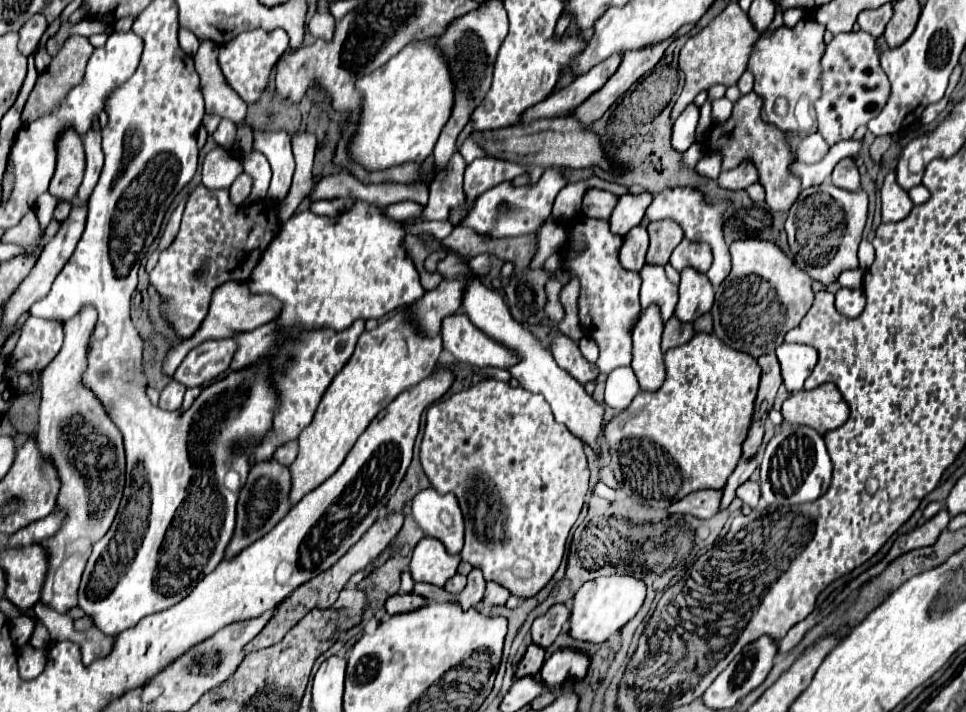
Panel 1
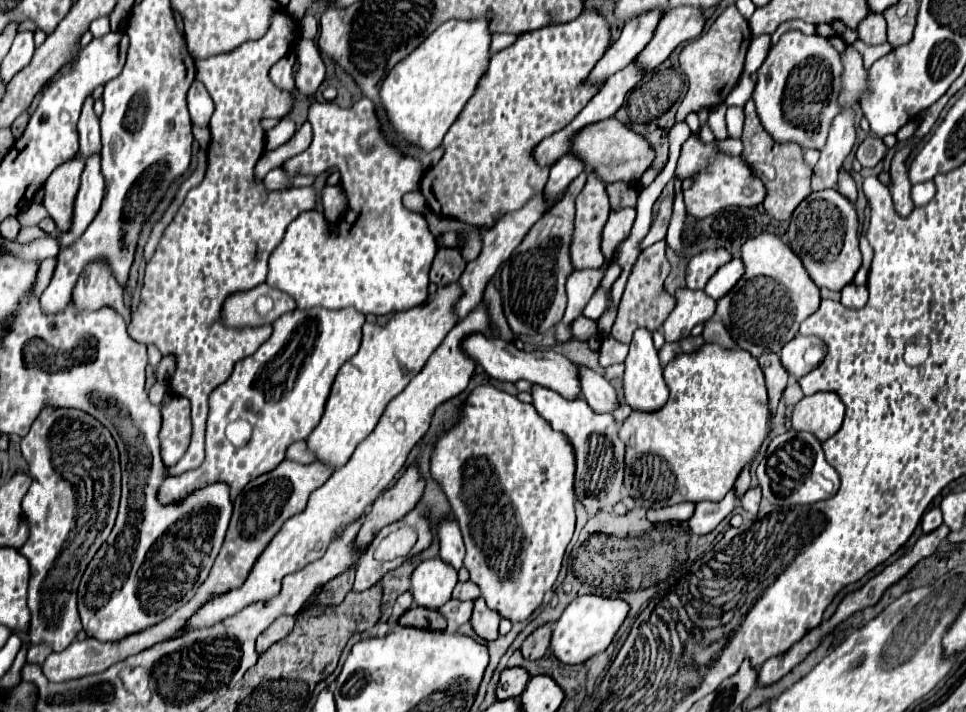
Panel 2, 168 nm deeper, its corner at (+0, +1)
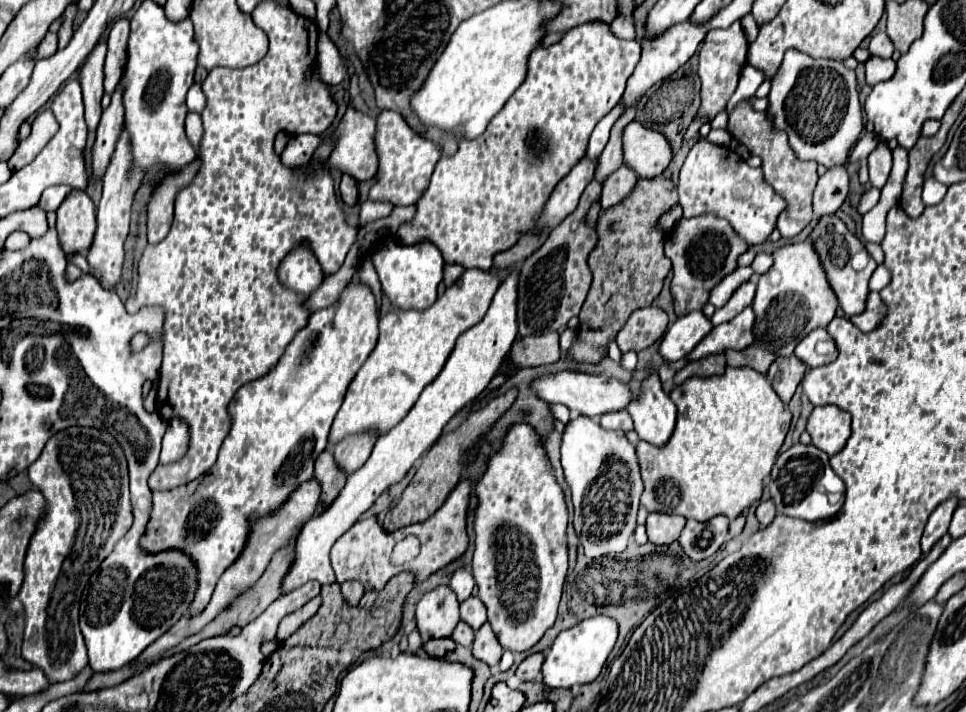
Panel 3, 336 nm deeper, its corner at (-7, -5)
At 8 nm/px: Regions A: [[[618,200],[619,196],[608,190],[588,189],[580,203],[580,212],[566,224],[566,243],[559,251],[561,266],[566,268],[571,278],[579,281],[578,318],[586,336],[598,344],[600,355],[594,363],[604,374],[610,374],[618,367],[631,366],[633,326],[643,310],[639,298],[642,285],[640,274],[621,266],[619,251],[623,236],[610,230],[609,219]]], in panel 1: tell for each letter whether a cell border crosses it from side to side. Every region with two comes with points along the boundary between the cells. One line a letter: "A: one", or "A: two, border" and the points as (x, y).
A: two, border (580, 212), (591, 217), (608, 220)

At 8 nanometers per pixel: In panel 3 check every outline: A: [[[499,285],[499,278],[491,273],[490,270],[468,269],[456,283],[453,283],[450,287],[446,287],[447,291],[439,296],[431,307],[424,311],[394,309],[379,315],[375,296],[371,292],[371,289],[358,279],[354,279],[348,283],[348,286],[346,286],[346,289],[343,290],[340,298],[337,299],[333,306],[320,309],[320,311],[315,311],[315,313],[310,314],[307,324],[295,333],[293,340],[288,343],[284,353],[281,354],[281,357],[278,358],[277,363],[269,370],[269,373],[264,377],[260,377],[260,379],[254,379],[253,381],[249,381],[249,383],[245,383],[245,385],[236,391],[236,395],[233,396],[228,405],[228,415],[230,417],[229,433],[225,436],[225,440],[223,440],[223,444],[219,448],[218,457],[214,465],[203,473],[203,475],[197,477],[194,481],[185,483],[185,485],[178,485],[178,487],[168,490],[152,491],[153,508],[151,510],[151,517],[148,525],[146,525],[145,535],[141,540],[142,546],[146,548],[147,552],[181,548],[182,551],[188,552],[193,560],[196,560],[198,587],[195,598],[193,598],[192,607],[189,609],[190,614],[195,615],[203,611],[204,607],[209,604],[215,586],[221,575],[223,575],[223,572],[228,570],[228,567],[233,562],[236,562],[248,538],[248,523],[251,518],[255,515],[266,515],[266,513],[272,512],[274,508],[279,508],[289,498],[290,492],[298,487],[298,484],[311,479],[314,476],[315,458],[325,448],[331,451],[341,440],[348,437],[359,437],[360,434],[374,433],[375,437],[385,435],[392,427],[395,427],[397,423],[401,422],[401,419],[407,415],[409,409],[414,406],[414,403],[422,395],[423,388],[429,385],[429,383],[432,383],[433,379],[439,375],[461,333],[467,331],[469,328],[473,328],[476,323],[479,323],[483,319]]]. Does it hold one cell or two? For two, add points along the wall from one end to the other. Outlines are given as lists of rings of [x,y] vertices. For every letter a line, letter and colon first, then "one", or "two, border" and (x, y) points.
A: two, border (380, 315), (375, 345), (346, 388), (342, 402), (332, 420), (327, 435), (326, 447)

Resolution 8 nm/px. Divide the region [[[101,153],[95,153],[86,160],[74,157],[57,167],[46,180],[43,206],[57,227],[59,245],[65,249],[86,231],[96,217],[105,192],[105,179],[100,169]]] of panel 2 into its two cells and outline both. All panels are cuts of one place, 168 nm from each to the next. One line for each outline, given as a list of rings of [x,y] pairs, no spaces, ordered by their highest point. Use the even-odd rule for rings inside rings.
[[[95,153],[85,160],[81,175],[81,185],[75,198],[71,228],[67,233],[58,234],[61,249],[73,244],[74,240],[86,231],[90,222],[96,217],[105,192],[105,179],[100,169],[101,153]]]
[[[74,157],[57,167],[46,180],[43,206],[54,221],[58,234],[67,233],[71,228],[75,198],[81,185],[85,160]]]

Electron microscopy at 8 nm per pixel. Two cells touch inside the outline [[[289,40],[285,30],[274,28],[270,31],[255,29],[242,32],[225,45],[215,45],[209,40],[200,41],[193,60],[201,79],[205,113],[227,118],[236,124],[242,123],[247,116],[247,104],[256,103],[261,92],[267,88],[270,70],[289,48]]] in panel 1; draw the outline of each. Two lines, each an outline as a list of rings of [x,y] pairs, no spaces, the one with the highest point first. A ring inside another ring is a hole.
[[[282,28],[274,30],[255,29],[242,32],[218,47],[218,63],[230,87],[248,103],[256,103],[261,92],[267,88],[272,66],[280,61],[280,56],[289,48],[288,33]]]
[[[209,40],[199,43],[193,60],[201,79],[205,113],[227,118],[236,124],[242,123],[247,116],[247,103],[230,87],[222,73],[218,63],[219,45]]]

